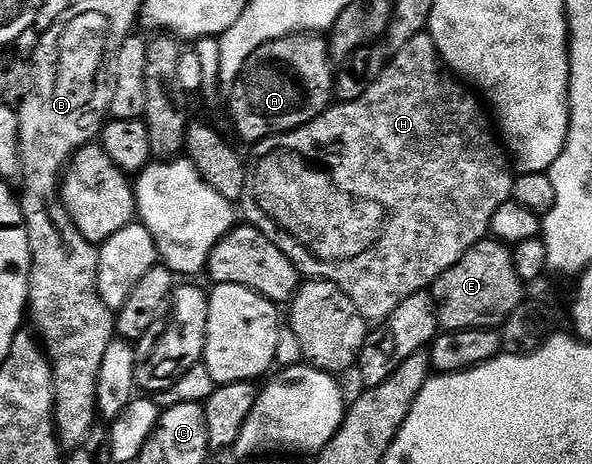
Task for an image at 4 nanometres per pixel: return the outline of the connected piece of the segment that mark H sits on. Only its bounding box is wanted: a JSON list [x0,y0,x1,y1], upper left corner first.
[239,31,515,323]

